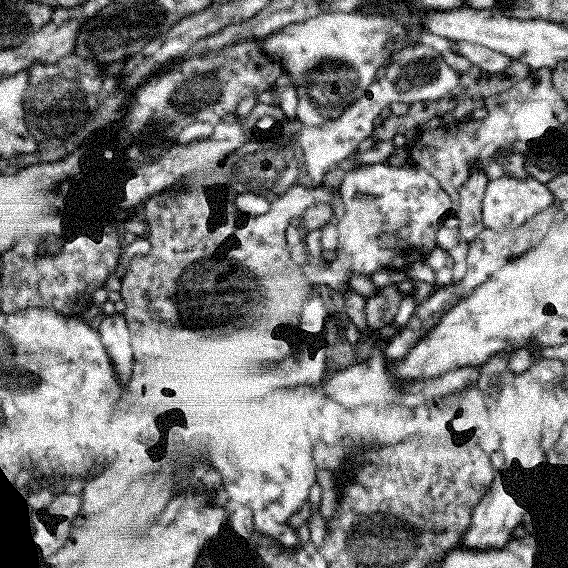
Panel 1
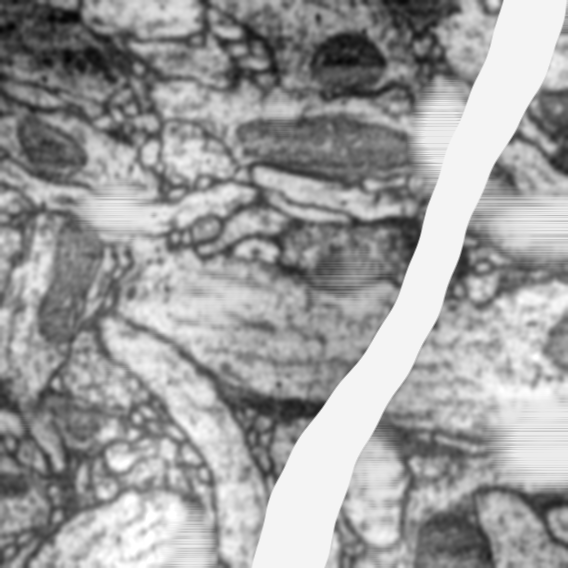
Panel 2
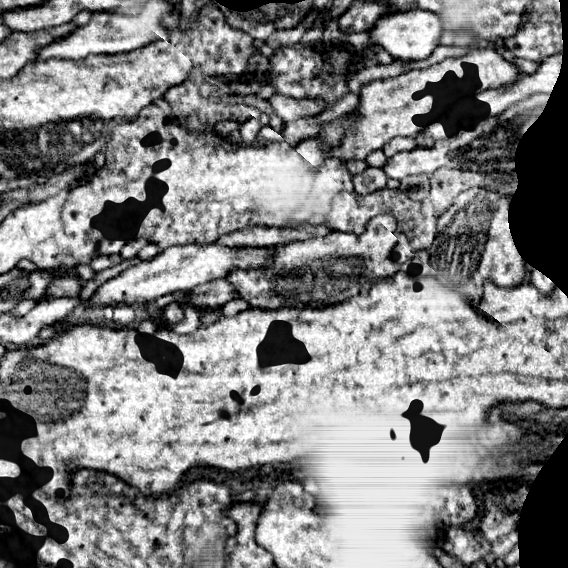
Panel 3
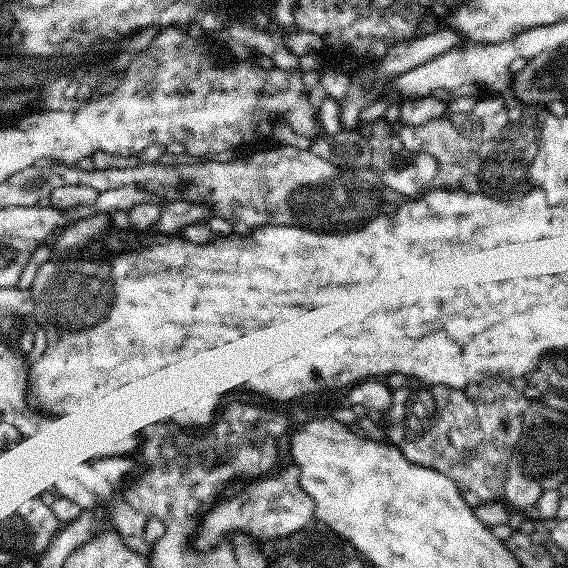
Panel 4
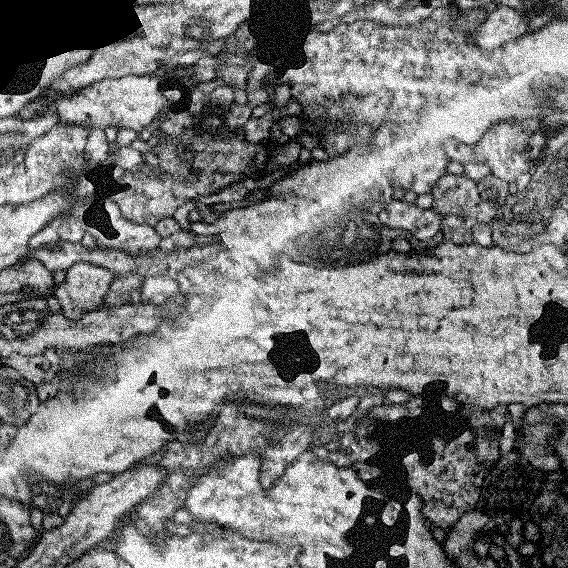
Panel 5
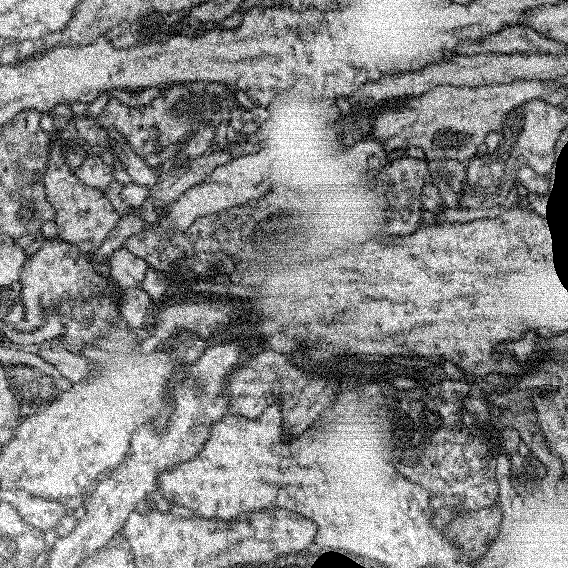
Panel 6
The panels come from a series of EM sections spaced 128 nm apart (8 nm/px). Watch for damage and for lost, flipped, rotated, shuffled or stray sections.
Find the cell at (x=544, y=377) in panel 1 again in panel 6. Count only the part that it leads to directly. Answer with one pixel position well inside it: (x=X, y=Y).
(x=528, y=138)

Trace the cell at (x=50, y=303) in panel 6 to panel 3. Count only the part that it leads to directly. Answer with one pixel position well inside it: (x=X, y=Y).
(x=65, y=286)

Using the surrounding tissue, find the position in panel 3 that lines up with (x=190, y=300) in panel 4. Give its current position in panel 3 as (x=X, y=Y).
(x=169, y=388)

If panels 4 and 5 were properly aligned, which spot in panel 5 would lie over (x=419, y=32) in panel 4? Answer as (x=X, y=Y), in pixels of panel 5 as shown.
(x=429, y=100)

